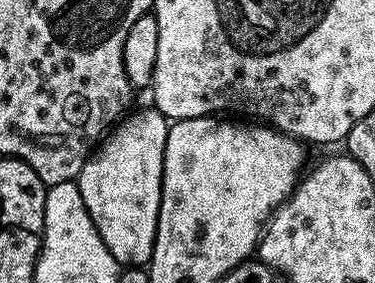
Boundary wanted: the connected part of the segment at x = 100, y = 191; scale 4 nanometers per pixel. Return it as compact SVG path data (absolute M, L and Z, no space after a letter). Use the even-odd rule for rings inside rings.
M154 109L134 111L114 124L110 134L87 156L77 182L81 201L93 217L105 249L120 265L143 267L151 262L157 233L169 120Z

